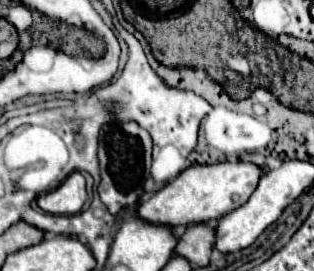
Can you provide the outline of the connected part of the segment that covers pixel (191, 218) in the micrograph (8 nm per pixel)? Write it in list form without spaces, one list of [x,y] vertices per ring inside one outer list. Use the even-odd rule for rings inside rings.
[[[222,162],[212,166],[190,166],[176,180],[168,182],[150,200],[138,206],[138,216],[150,224],[190,226],[216,222],[220,216],[242,206],[258,186],[262,168],[254,162]]]

